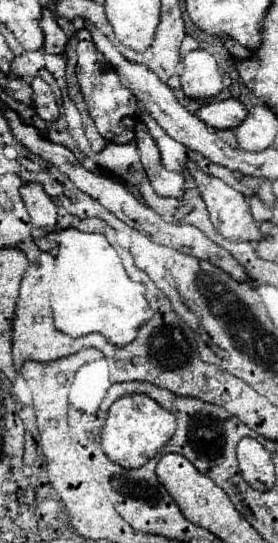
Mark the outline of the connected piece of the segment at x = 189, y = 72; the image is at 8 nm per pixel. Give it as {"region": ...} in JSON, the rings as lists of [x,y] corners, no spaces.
{"region":[[[194,49],[182,59],[184,73],[180,75],[182,91],[190,99],[210,99],[222,91],[222,77],[214,55],[204,49]]]}

